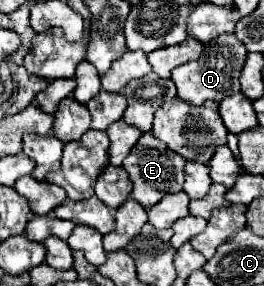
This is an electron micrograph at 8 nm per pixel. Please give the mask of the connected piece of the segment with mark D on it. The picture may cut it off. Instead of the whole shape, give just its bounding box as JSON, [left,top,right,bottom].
[172,34,248,104]

